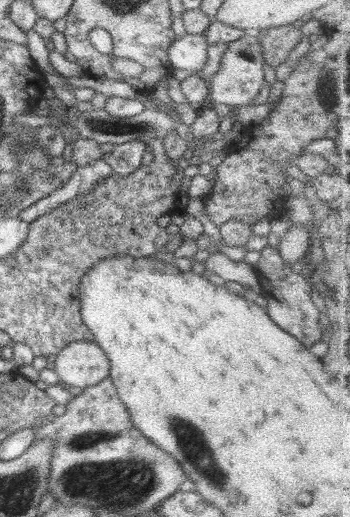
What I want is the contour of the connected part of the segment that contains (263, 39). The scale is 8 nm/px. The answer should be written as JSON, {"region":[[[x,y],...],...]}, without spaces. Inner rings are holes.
{"region":[[[282,25],[276,28],[264,29],[256,37],[261,49],[261,57],[267,66],[273,70],[283,63],[289,53],[300,42],[300,30],[292,25]]]}

